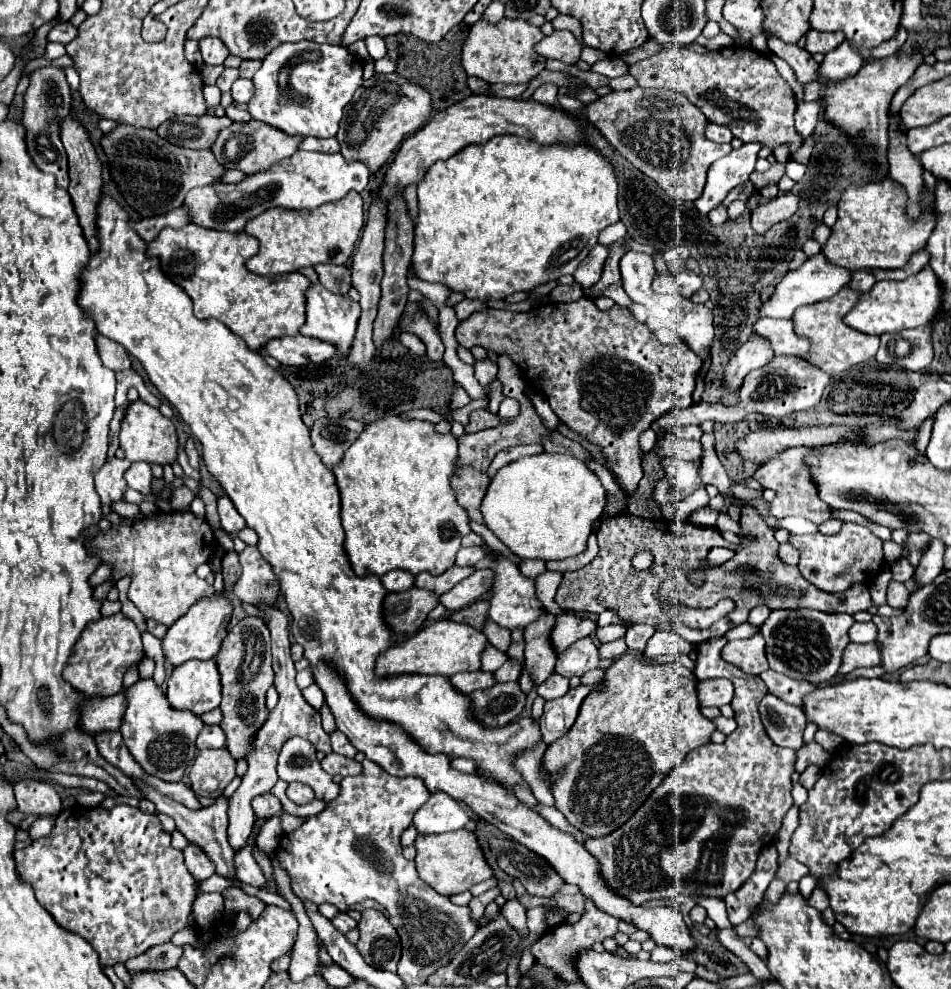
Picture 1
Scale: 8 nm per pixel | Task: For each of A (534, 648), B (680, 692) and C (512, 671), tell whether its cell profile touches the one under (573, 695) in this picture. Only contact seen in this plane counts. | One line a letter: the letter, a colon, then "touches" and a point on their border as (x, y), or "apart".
A: apart
B: touches (574, 720)
C: apart

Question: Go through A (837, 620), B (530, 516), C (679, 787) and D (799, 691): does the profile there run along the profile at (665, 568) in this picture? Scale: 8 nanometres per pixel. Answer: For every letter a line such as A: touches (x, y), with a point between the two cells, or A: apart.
A: touches (813, 609)
B: touches (596, 522)
C: touches (709, 639)
D: apart

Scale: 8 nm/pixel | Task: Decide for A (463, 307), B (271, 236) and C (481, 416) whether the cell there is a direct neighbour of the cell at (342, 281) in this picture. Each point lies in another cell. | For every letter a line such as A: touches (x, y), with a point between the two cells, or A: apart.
A: apart
B: touches (329, 263)
C: apart

